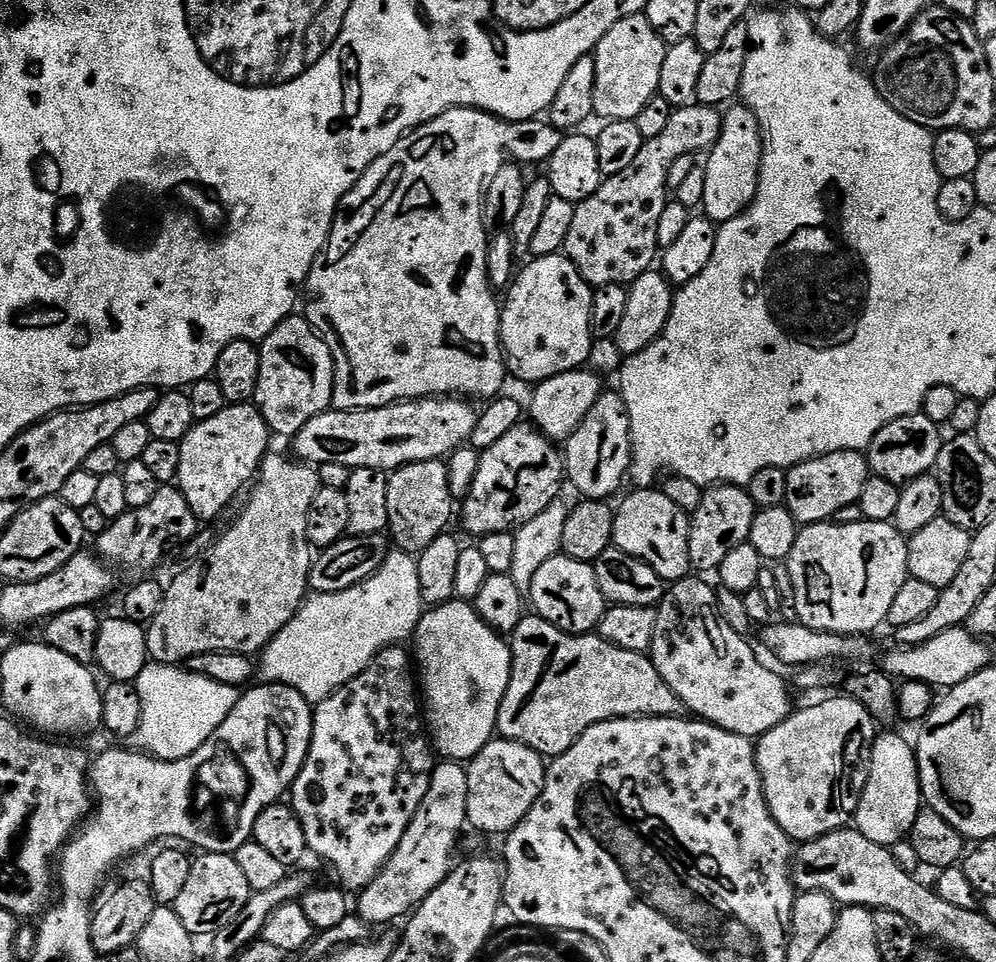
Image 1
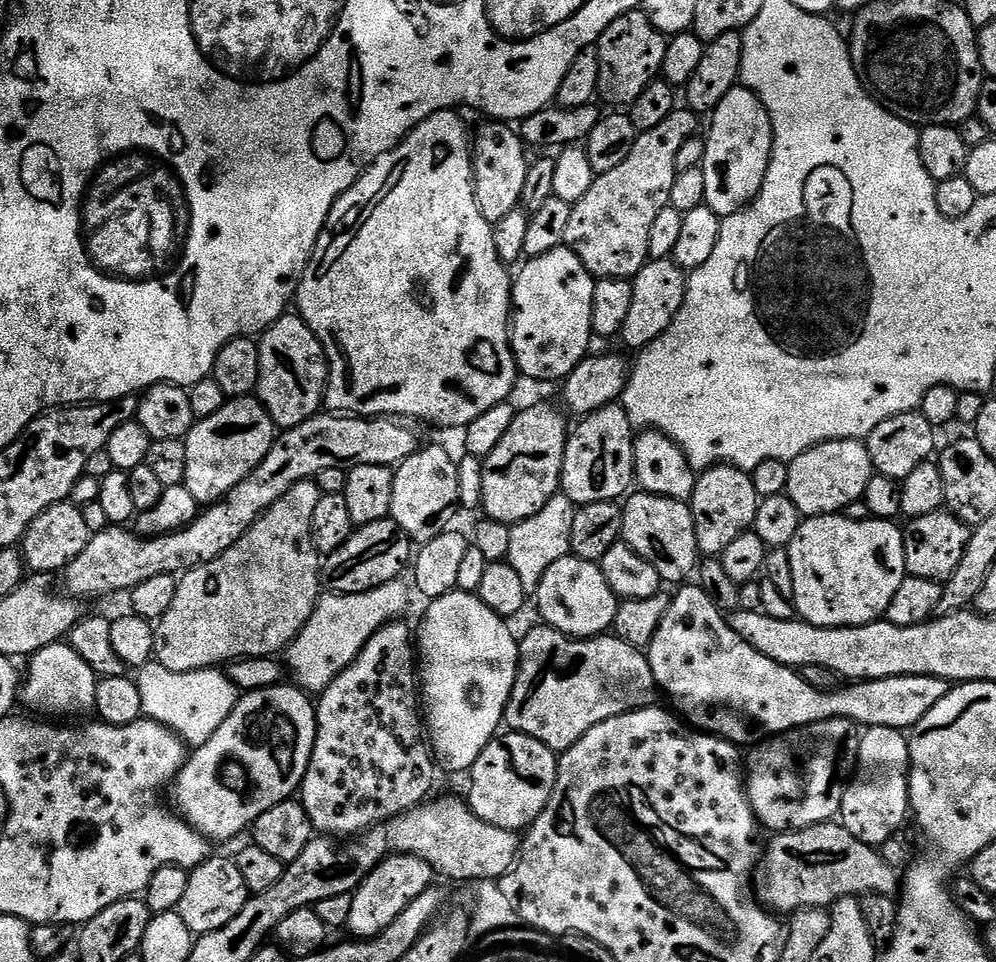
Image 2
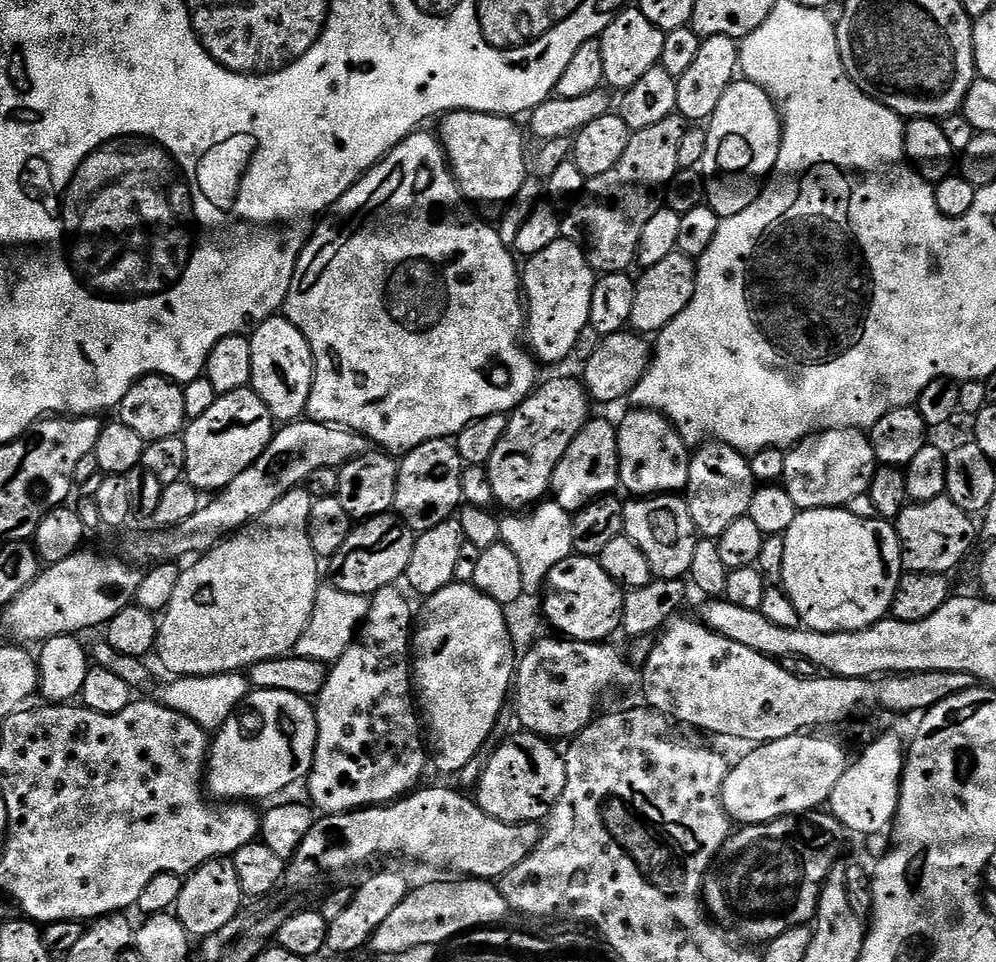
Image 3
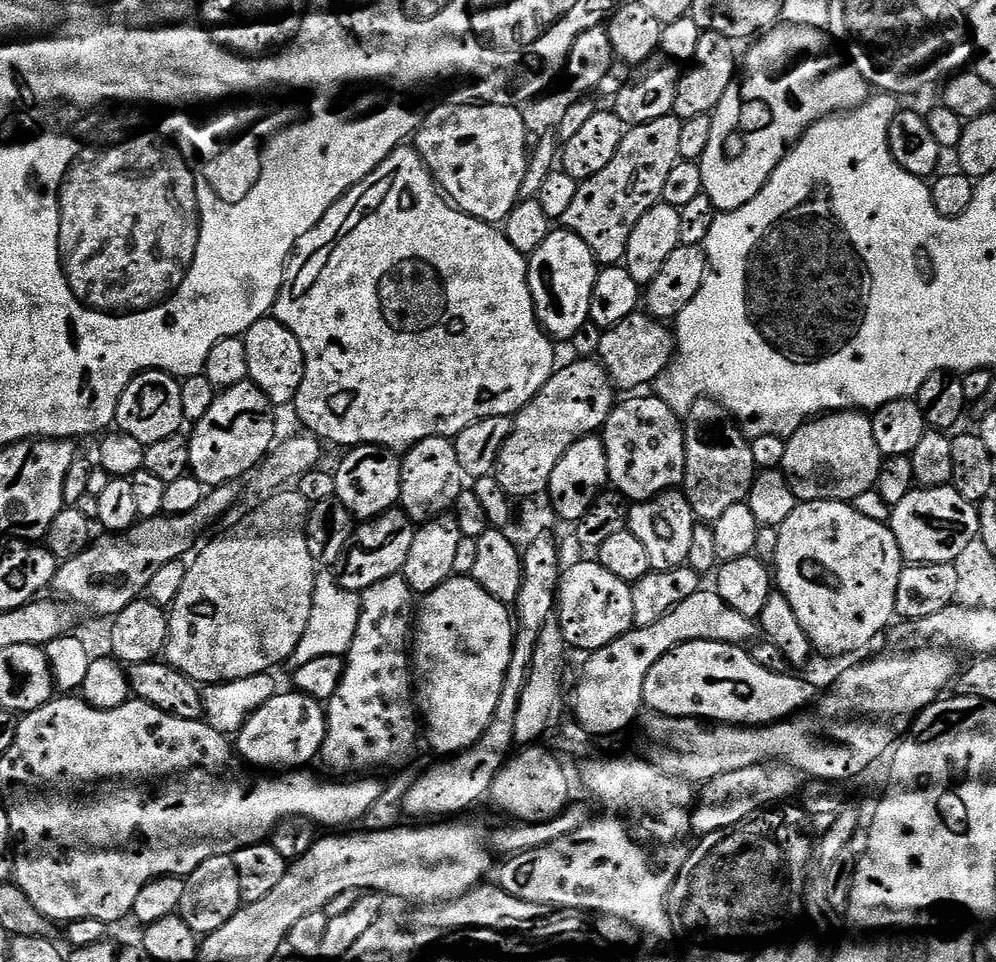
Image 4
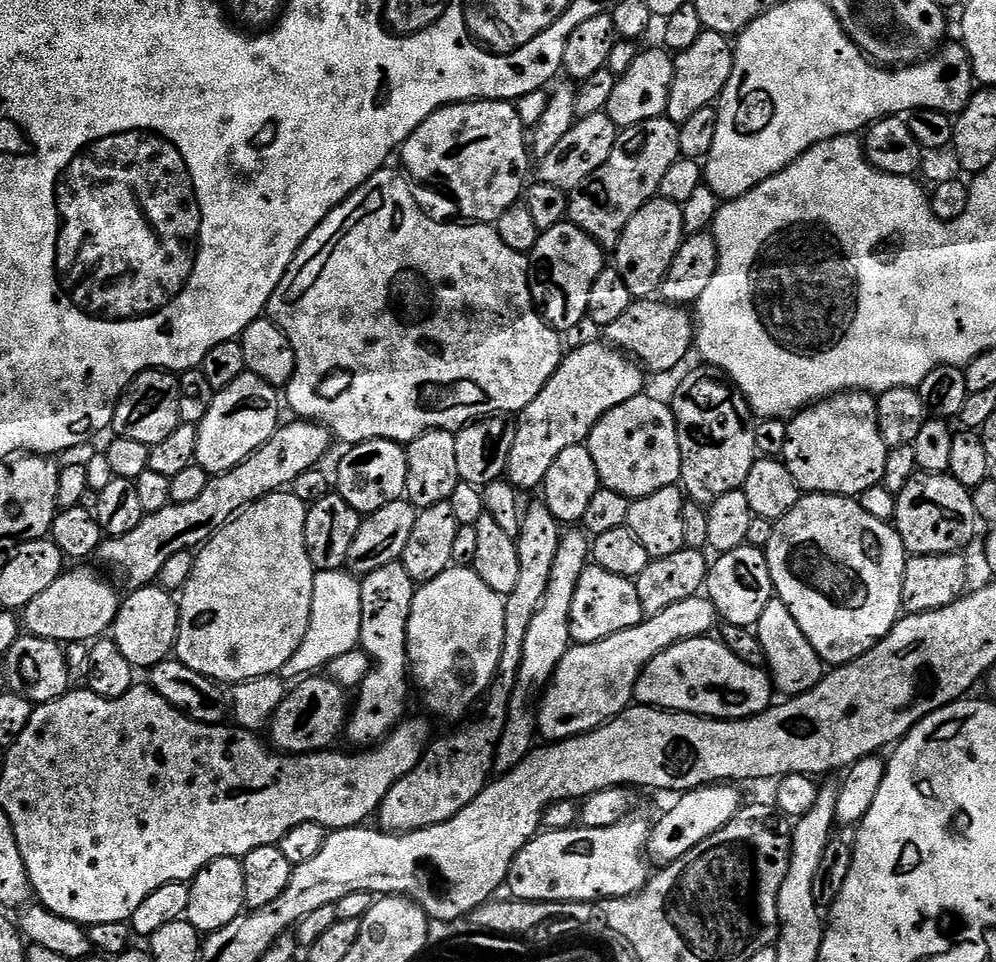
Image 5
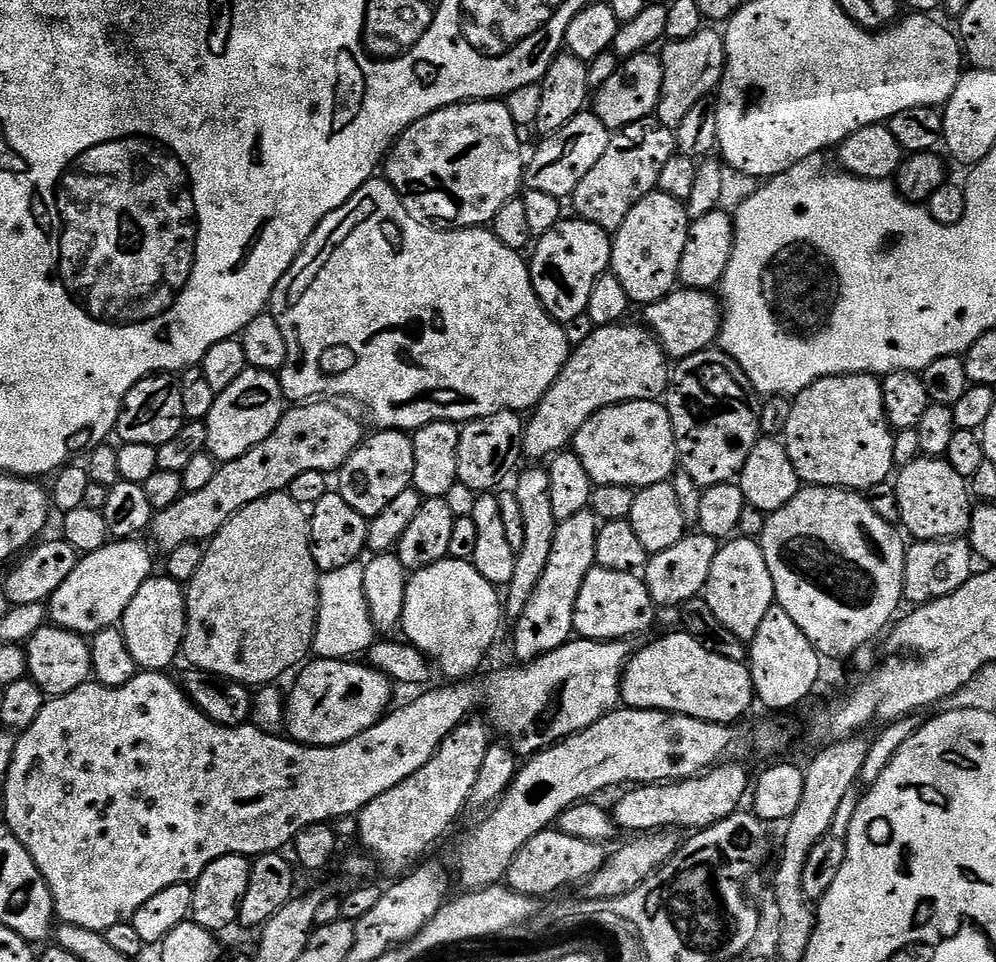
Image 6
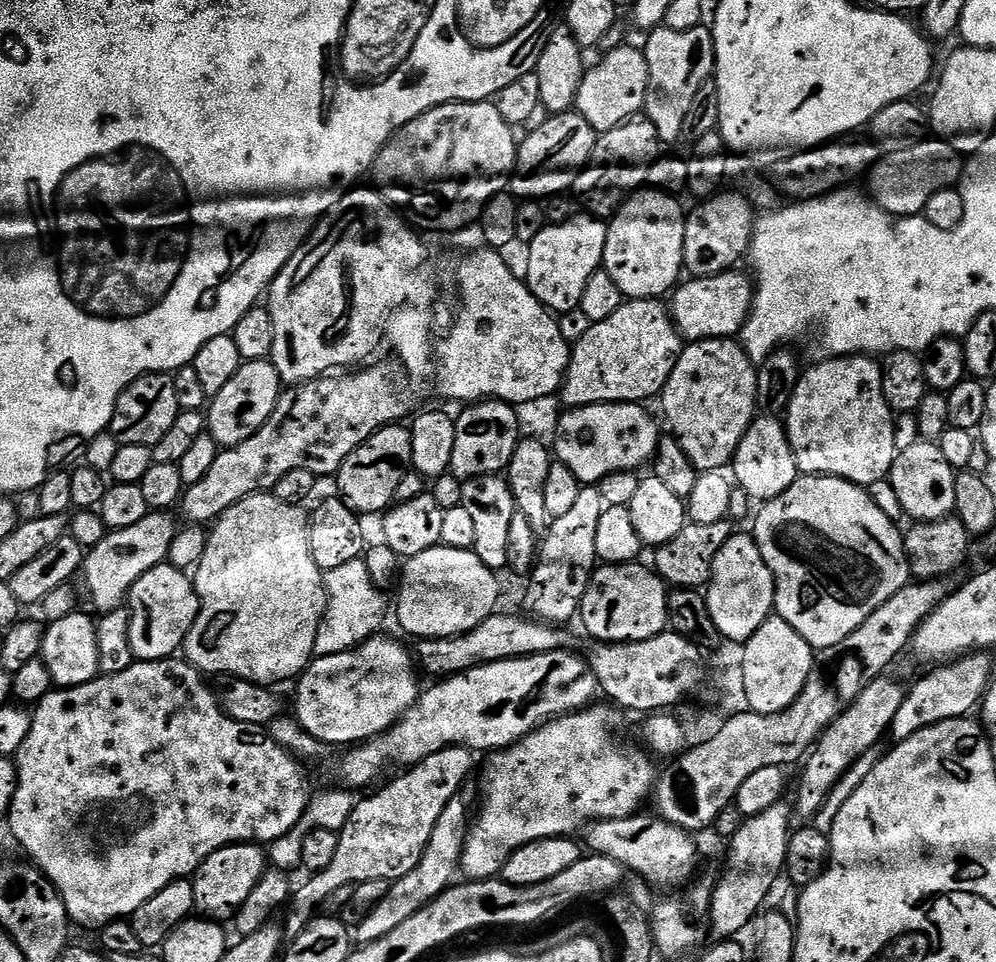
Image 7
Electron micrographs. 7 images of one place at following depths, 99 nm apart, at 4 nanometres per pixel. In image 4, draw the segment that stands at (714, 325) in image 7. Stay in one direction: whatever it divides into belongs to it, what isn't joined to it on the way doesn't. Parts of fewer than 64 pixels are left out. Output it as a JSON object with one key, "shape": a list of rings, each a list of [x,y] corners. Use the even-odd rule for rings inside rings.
{"shape":[[[637,310],[630,318],[622,318],[618,326],[602,331],[598,359],[608,371],[608,379],[621,393],[632,394],[635,388],[655,385],[676,355],[676,338],[667,323],[654,320],[647,312]]]}

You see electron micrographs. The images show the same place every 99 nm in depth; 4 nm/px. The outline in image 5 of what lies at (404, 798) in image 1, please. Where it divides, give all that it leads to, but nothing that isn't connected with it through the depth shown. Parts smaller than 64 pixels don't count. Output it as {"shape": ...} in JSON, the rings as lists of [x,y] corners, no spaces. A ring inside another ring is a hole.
{"shape":[[[403,562],[382,566],[382,570],[374,570],[360,580],[362,630],[359,647],[372,658],[372,669],[370,674],[366,674],[366,682],[362,682],[355,693],[356,705],[351,705],[350,708],[346,736],[356,743],[353,745],[379,744],[409,715],[408,619],[417,587],[416,581],[410,578]]]}

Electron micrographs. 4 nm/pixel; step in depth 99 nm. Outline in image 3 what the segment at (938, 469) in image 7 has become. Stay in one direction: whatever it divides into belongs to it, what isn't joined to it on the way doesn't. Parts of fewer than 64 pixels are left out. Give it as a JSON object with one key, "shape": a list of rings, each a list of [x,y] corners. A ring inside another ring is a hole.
{"shape":[[[947,494],[934,498],[930,502],[918,504],[909,503],[902,510],[902,514],[894,521],[896,536],[900,540],[900,563],[904,572],[917,572],[918,574],[952,574],[952,571],[963,562],[972,548],[976,536],[978,540],[978,524],[973,517],[962,506],[954,506],[954,502]]]}

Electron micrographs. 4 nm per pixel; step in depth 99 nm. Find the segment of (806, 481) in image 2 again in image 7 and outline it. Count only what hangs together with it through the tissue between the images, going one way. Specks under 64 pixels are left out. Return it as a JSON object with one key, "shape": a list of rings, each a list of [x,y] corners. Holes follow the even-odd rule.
{"shape":[[[834,356],[821,359],[821,364],[816,364],[812,369],[805,371],[800,379],[796,381],[796,388],[792,392],[792,397],[788,400],[786,409],[786,427],[788,429],[788,441],[794,454],[797,473],[806,476],[837,476],[843,480],[848,480],[852,484],[867,486],[879,480],[889,479],[892,467],[896,461],[896,443],[894,442],[894,430],[896,422],[892,407],[886,402],[886,394],[882,390],[882,374],[884,373],[881,361],[870,356]]]}

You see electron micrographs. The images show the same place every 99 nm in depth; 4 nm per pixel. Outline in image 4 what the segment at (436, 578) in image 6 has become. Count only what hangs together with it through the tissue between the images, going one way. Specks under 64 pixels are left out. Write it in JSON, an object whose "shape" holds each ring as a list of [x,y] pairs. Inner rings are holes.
{"shape":[[[456,576],[447,580],[445,584],[427,593],[421,600],[424,601],[421,604],[419,601],[418,611],[414,616],[414,699],[419,715],[422,717],[423,731],[424,728],[428,731],[429,746],[437,752],[437,757],[447,758],[474,746],[474,742],[478,742],[478,738],[482,738],[482,734],[486,734],[486,730],[494,718],[494,710],[498,710],[498,698],[502,698],[502,686],[506,682],[506,670],[510,666],[512,657],[514,616],[509,605],[498,602],[498,598],[490,598],[490,594],[486,594],[486,590],[482,590],[482,586],[478,586],[475,580],[466,576]]]}

